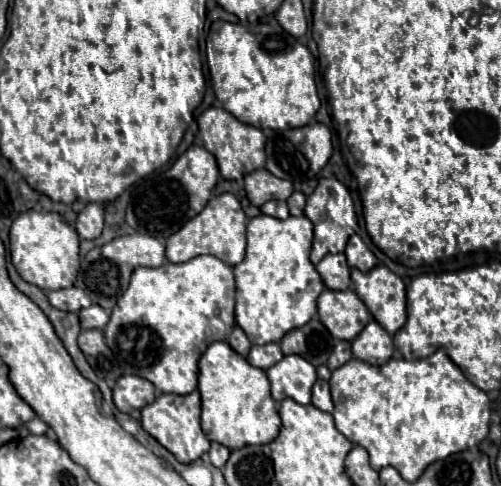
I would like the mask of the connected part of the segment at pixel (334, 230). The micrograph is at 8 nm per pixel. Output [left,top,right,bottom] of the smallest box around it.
[304,177,358,265]

